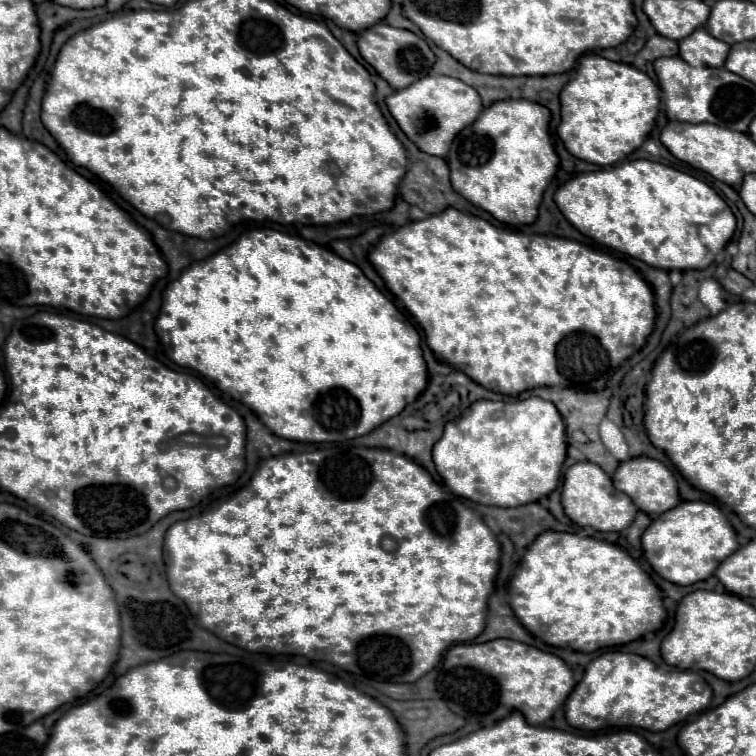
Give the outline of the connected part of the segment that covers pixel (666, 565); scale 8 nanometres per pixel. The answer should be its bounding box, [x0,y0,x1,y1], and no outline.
[642,502,736,586]

